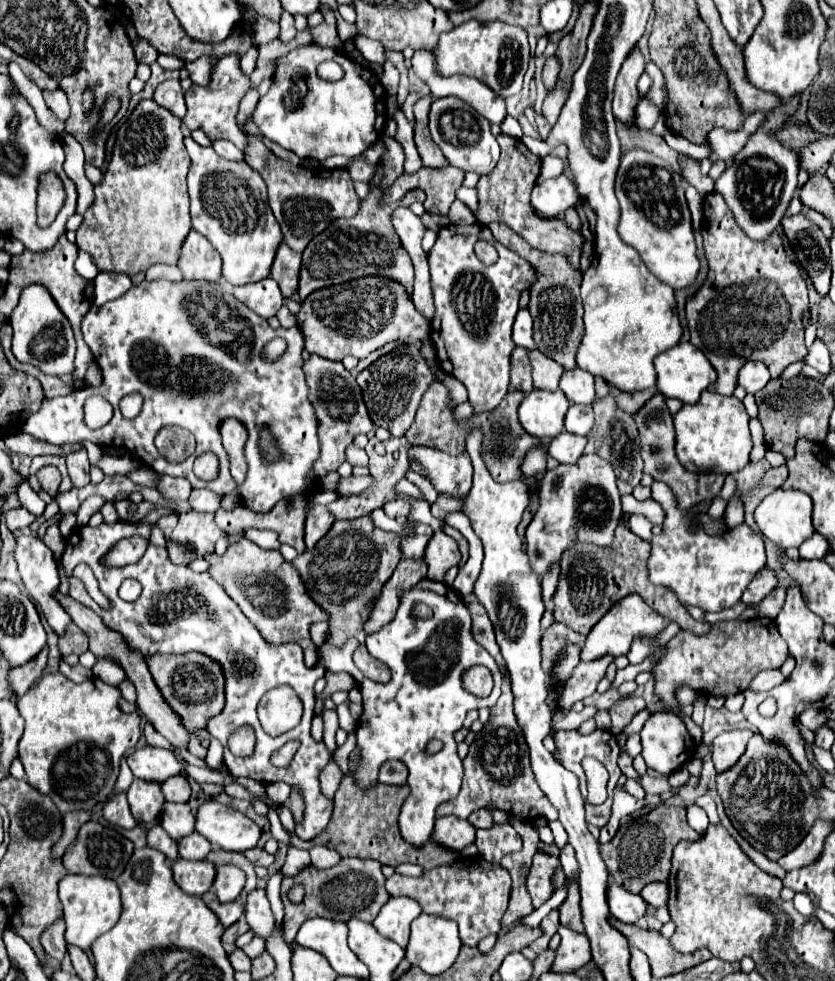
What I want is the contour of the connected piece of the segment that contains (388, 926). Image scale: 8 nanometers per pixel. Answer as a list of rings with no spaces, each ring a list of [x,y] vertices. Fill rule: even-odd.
[[[390,899],[374,919],[374,927],[382,937],[396,941],[400,947],[406,947],[410,941],[410,923],[420,913],[422,909],[414,899]]]

